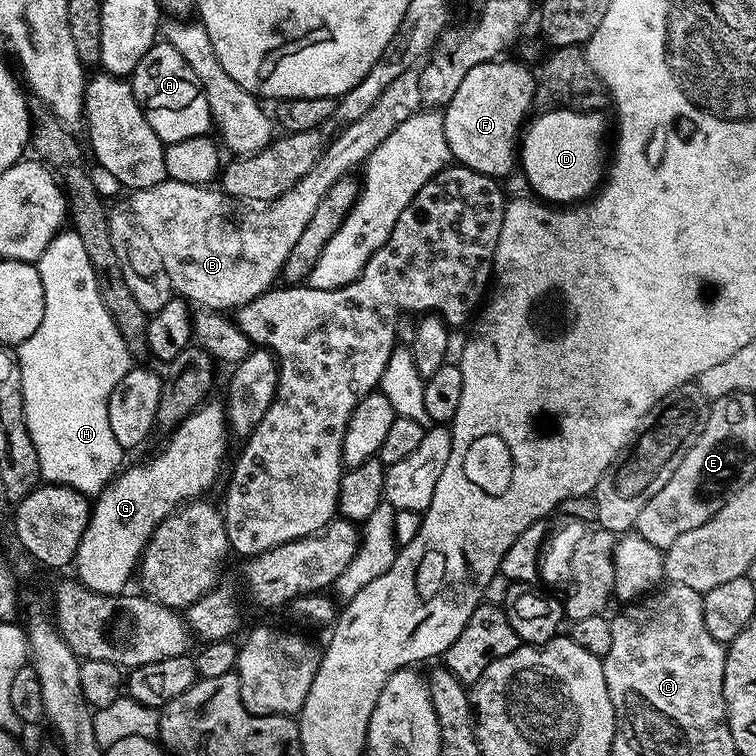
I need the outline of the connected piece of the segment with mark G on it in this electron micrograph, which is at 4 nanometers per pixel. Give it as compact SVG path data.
M205 402L187 416L176 428L171 429L168 445L157 456L152 456L148 464L136 464L133 468L125 467L92 504L92 513L88 519L86 530L82 534L82 542L76 551L74 561L75 579L87 586L92 592L103 596L119 596L125 591L128 579L133 579L137 571L140 557L148 546L148 539L154 534L157 526L175 512L177 508L205 495L204 492L216 480L220 467L224 464L224 455L228 452L230 429L228 417L223 403Z

